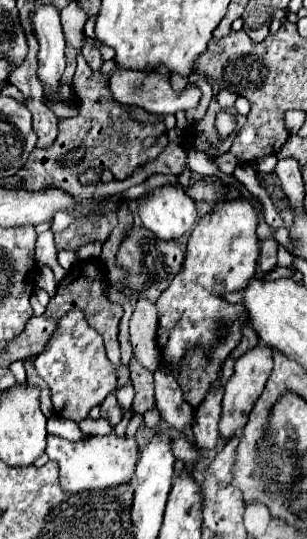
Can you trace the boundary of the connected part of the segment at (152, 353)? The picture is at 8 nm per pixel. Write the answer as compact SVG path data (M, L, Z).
M140 299L130 319L130 341L136 359L148 371L156 371L160 367L160 353L154 343L156 331L158 331L156 305L148 299Z

